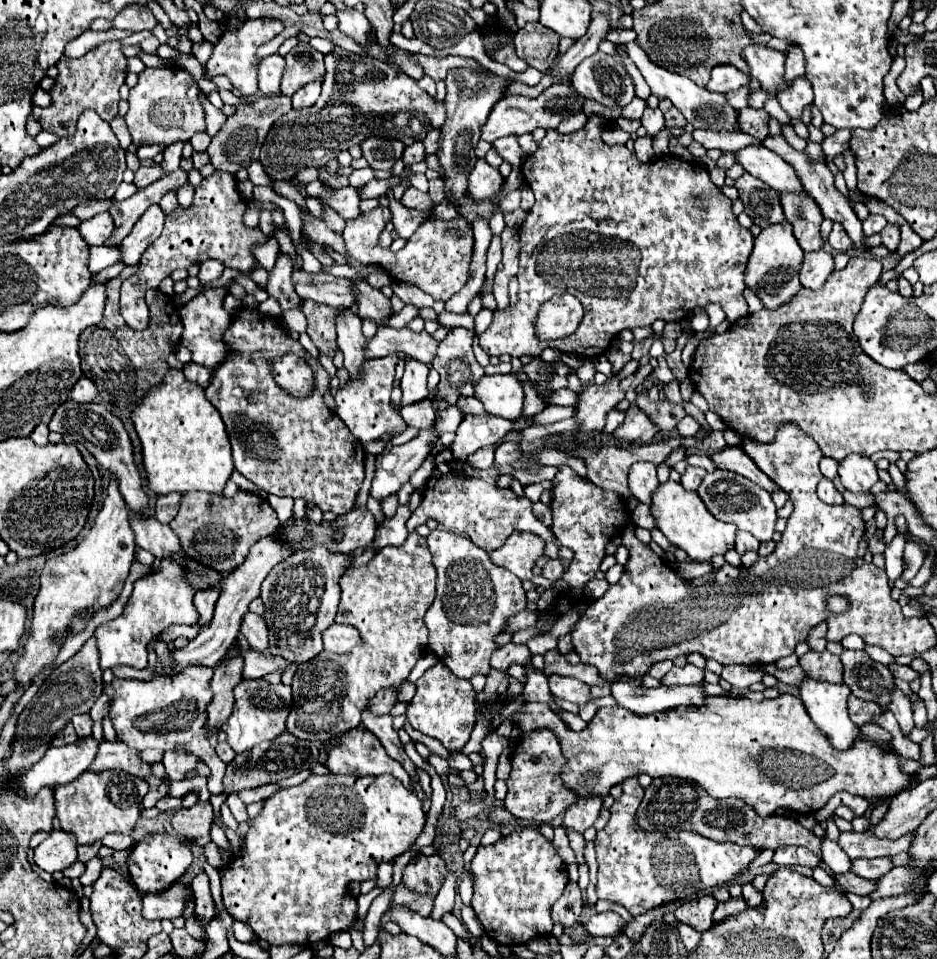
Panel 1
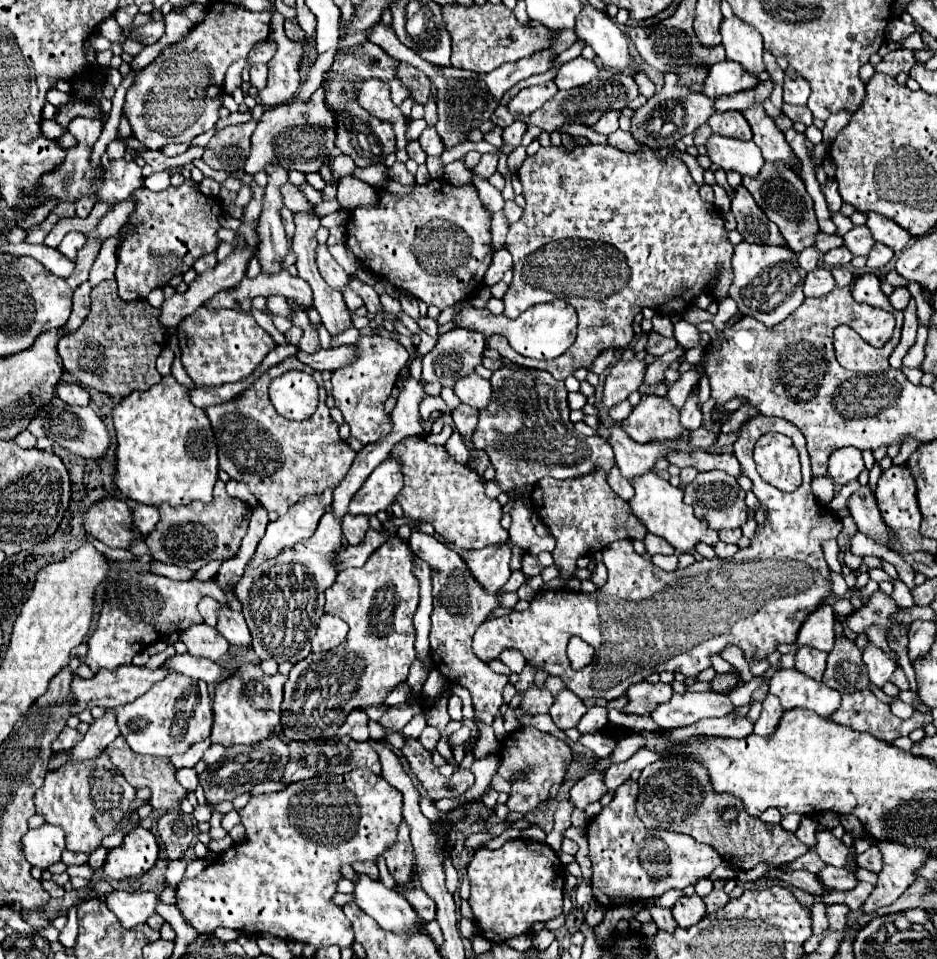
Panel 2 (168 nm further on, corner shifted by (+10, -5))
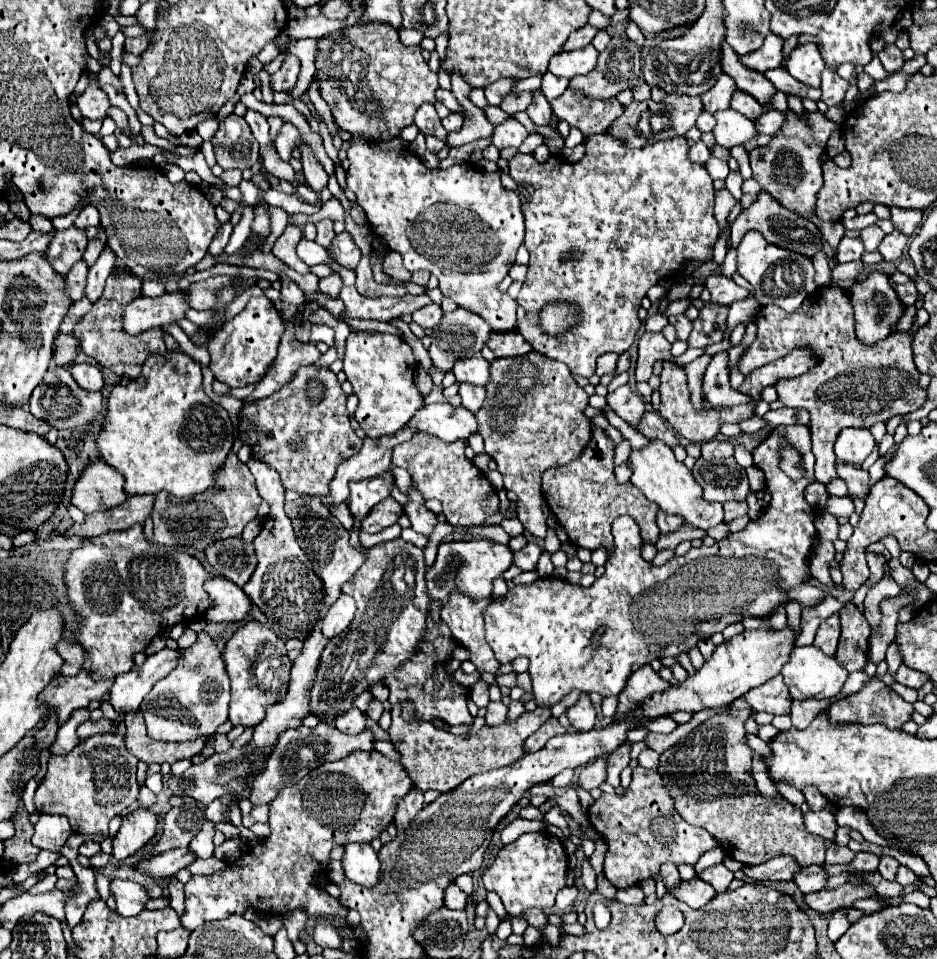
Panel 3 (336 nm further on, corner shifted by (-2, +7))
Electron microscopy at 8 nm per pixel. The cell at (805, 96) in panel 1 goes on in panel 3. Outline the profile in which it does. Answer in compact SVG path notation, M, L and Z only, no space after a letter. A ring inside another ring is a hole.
M805 42L805 44L799 44L791 50L785 68L799 82L803 82L807 86L813 86L813 88L819 88L821 72L825 68L825 62L821 58L819 48L811 42Z

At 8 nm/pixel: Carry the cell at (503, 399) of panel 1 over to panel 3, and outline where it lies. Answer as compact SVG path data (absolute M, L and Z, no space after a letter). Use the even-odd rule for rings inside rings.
M465 356L463 360L455 362L451 372L457 376L457 382L471 382L477 386L485 386L489 380L489 362L479 356Z

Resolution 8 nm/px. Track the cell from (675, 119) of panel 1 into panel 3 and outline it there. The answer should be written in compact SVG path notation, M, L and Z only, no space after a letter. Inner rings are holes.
M627 20L625 32L627 32L627 36L629 36L633 42L637 42L637 46L643 46L643 44L645 44L645 36L641 34L641 30L635 26L633 20Z

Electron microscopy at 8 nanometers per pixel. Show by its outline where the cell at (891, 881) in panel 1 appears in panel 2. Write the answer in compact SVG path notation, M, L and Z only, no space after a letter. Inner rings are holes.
M859 882L853 890L841 890L841 892L829 892L829 894L823 894L823 900L825 904L833 904L833 902L843 902L847 904L851 910L859 910L861 904L867 900L867 896L873 892L873 884L869 882Z

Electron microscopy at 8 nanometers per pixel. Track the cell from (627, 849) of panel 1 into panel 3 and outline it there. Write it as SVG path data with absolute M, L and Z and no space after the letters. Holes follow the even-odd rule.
M637 766L633 770L631 786L625 794L601 794L587 812L591 826L607 840L609 850L605 854L605 878L615 888L629 888L659 872L663 862L695 864L701 854L717 846L717 840L705 830L687 824L675 812L675 802L667 788L663 788L663 776L657 770Z

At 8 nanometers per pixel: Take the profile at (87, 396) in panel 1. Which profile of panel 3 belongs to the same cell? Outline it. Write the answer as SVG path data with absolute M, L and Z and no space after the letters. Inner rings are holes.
M73 364L71 374L75 378L75 382L83 388L83 390L101 390L103 388L103 376L101 370L93 364Z

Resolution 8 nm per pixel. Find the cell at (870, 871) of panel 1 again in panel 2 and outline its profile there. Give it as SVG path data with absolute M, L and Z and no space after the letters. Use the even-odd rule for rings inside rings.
M825 866L819 872L819 878L831 890L851 890L859 882L857 876L855 876L855 872L851 872L847 868L831 868L831 866Z

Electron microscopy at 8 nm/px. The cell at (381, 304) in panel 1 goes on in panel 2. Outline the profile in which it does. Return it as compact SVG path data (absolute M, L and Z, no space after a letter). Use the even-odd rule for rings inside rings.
M325 244L317 246L317 266L323 280L337 292L341 292L341 288L349 284L349 274L335 262L335 258L329 254Z

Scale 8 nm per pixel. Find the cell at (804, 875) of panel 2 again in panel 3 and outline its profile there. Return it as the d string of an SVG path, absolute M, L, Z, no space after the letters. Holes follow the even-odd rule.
M775 856L759 866L743 866L743 874L755 882L791 880L795 872L799 872L799 866L791 856Z

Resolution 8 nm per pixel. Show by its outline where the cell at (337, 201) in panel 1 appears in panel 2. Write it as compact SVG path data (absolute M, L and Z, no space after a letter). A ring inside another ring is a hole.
M287 182L287 184L281 188L281 194L283 194L285 206L287 206L293 214L315 214L315 216L317 216L315 206L305 198L305 194L303 194L297 186L293 186L293 184Z

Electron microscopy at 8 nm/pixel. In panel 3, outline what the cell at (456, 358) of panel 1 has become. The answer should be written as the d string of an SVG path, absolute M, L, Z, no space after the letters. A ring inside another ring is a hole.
M465 308L445 312L439 326L433 328L429 356L435 366L449 372L457 358L479 352L489 340L489 324Z

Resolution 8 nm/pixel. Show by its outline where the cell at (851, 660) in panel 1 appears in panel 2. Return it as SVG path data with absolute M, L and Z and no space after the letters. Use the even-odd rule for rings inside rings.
M847 638L835 640L835 648L829 652L827 658L823 684L839 690L841 694L851 694L855 690L869 690L867 666L863 664L861 652L853 640Z

